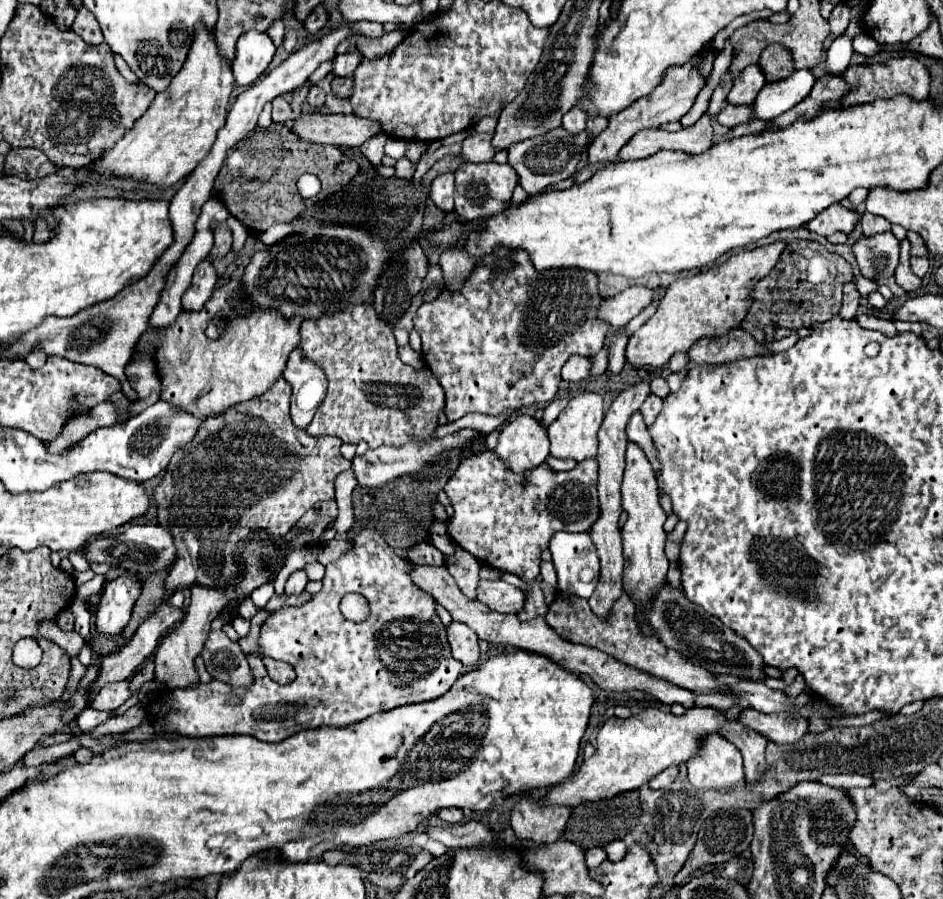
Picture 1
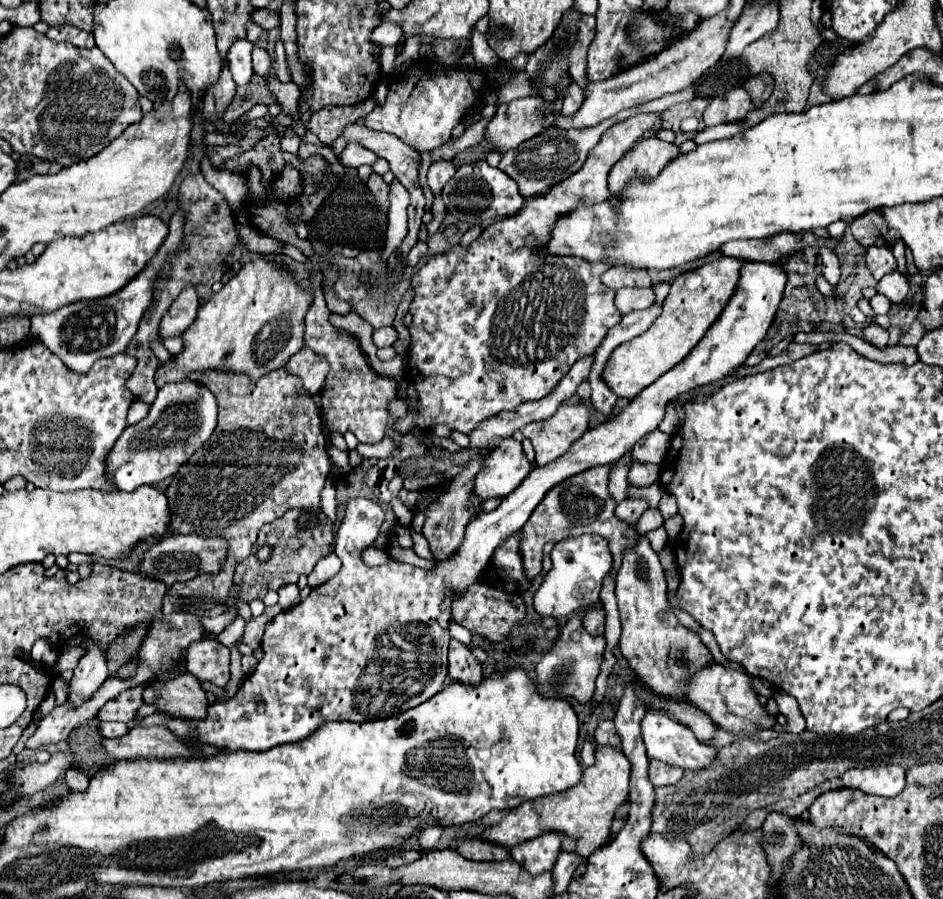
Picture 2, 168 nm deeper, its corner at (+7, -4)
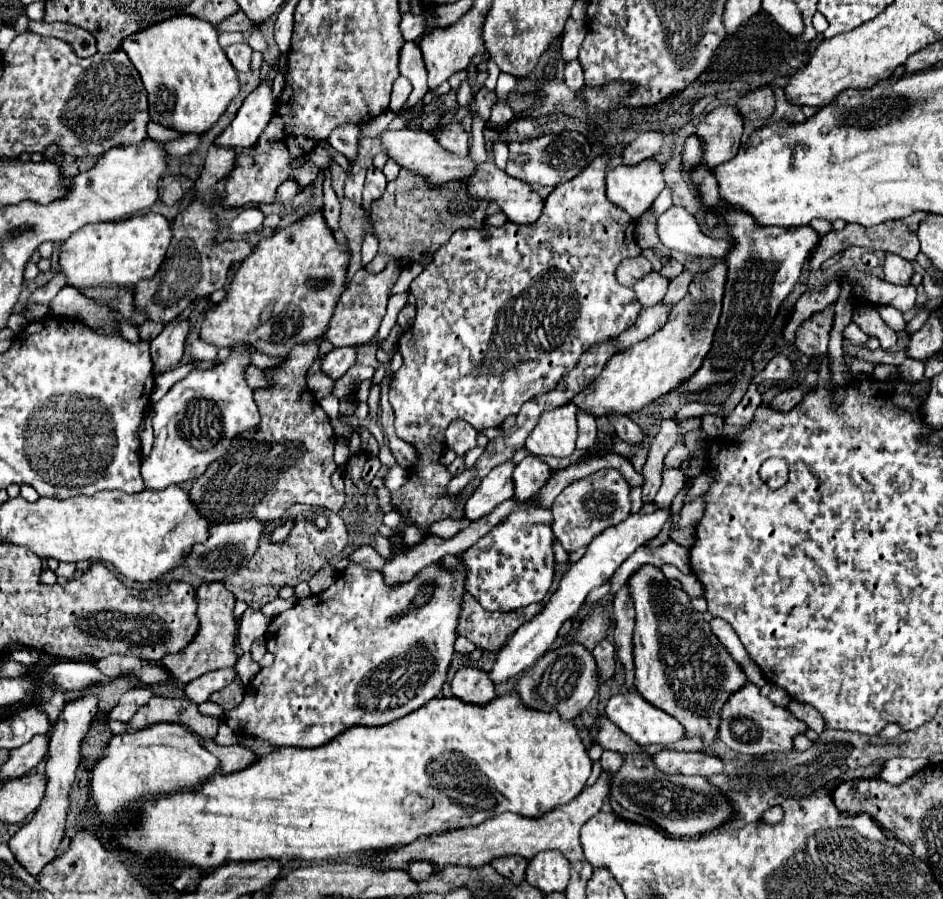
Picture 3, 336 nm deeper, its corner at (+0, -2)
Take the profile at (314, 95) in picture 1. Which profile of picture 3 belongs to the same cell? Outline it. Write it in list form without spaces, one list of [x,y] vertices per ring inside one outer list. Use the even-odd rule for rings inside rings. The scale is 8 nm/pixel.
[[[355,125],[337,127],[327,141],[335,151],[343,153],[349,159],[349,163],[357,161],[357,157],[359,157],[359,153],[357,153],[359,151],[359,147],[357,147],[357,143],[359,143],[359,127],[355,127]]]

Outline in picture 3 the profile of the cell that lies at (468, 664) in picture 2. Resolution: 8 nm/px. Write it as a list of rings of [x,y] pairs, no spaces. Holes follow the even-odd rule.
[[[463,667],[461,671],[457,671],[457,675],[451,681],[451,691],[453,697],[457,697],[459,701],[481,707],[497,697],[495,687],[487,679],[487,673],[473,667]]]

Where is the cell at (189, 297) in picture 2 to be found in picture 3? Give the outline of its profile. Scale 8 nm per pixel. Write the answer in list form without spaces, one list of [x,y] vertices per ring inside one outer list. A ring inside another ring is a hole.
[[[171,321],[165,325],[165,329],[151,341],[151,359],[153,359],[153,371],[165,373],[169,367],[177,365],[183,357],[185,339],[189,333],[189,321]]]

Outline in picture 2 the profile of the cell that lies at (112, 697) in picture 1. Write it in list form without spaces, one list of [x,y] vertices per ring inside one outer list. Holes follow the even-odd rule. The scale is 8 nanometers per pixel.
[[[138,685],[136,689],[128,689],[120,693],[112,701],[108,701],[104,709],[98,711],[98,719],[100,721],[124,721],[124,723],[130,721],[132,717],[136,717],[136,711],[144,705],[142,691],[144,687]]]

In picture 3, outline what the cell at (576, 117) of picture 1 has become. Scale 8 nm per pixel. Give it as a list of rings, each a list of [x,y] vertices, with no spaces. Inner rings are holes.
[[[577,59],[565,63],[565,83],[573,91],[583,89],[583,69],[581,69],[581,65],[579,65]]]

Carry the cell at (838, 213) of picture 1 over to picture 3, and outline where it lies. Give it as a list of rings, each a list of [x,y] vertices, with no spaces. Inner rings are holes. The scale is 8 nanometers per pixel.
[[[677,205],[657,217],[657,237],[665,247],[693,257],[725,257],[731,249],[729,241],[703,235],[695,217]]]

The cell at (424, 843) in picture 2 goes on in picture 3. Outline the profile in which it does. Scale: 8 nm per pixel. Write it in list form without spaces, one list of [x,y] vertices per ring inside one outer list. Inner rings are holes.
[[[413,861],[408,872],[415,881],[427,881],[428,876],[433,872],[433,865],[426,861]]]

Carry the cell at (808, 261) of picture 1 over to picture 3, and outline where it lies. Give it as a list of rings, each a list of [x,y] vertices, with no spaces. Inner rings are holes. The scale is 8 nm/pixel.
[[[915,213],[915,215],[909,215],[907,219],[901,219],[901,221],[895,221],[895,223],[881,223],[879,227],[871,227],[869,231],[867,231],[865,227],[855,225],[855,223],[847,223],[841,231],[835,231],[835,229],[833,229],[831,233],[827,233],[827,235],[821,239],[821,243],[819,243],[817,251],[813,253],[809,265],[811,265],[811,269],[817,269],[817,267],[821,267],[821,263],[823,263],[825,259],[829,259],[831,255],[843,251],[843,247],[849,247],[849,245],[859,245],[859,247],[865,247],[865,249],[871,249],[871,251],[895,253],[895,255],[905,257],[907,261],[915,261],[917,251],[919,251],[917,227],[919,227],[919,223],[921,223],[925,217],[927,217],[927,213]]]

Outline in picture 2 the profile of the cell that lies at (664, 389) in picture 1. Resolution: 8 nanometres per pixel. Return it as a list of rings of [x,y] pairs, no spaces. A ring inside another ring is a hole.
[[[668,403],[668,405],[664,407],[664,419],[662,419],[662,423],[658,425],[658,429],[664,431],[666,435],[672,435],[672,431],[676,431],[678,423],[680,423],[680,421],[678,421],[678,413],[676,413],[674,405]]]

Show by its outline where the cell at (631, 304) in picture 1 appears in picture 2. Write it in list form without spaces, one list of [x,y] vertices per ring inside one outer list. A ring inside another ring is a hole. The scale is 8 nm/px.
[[[624,287],[624,289],[616,291],[614,303],[616,303],[620,315],[628,315],[632,311],[642,311],[642,309],[648,309],[654,303],[654,291],[652,289]]]

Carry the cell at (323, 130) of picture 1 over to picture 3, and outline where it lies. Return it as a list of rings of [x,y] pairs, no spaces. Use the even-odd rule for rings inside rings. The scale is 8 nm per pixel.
[[[401,129],[401,131],[385,131],[383,133],[383,145],[389,153],[391,159],[395,159],[401,167],[407,167],[409,171],[415,171],[423,175],[429,183],[445,183],[453,179],[469,179],[475,173],[477,163],[471,161],[471,157],[457,157],[449,151],[445,151],[431,133],[417,133],[411,129]]]

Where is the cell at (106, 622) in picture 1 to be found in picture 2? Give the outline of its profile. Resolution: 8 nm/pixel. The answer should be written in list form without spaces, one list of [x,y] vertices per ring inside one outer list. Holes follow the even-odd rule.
[[[86,637],[82,643],[84,655],[78,661],[78,667],[74,669],[74,677],[70,679],[70,697],[74,705],[82,705],[96,689],[104,683],[108,677],[108,667],[106,667],[106,651],[100,641]]]

